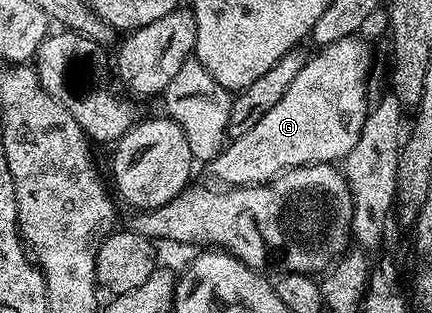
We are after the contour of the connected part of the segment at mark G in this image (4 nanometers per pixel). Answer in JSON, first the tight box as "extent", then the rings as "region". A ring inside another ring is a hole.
{"extent":[205,35,371,187],"region":[[[356,35],[346,37],[337,43],[329,43],[318,50],[319,54],[308,56],[305,67],[297,71],[297,79],[289,83],[289,91],[281,95],[281,103],[276,103],[270,111],[261,115],[261,120],[245,135],[234,138],[212,161],[206,162],[205,169],[212,182],[223,187],[236,185],[262,185],[271,181],[285,169],[296,169],[298,165],[326,165],[339,163],[349,155],[361,135],[369,108],[369,78],[371,72],[371,48],[367,41]]]}

